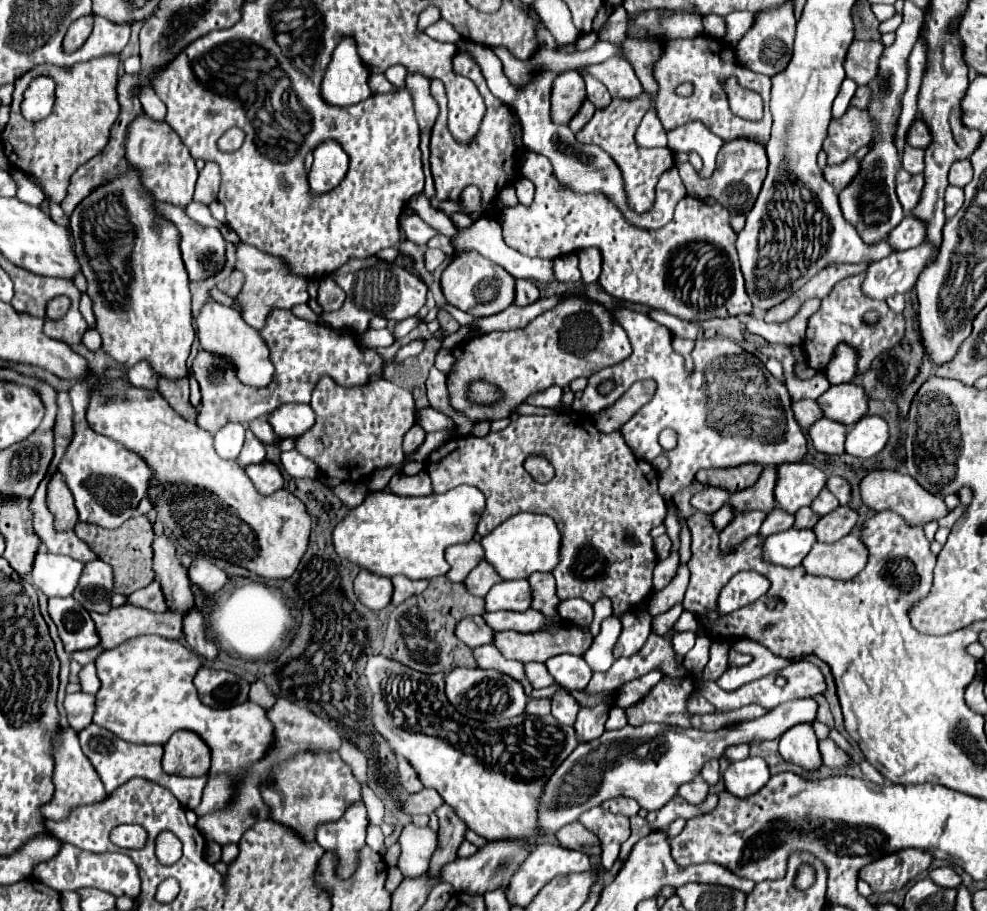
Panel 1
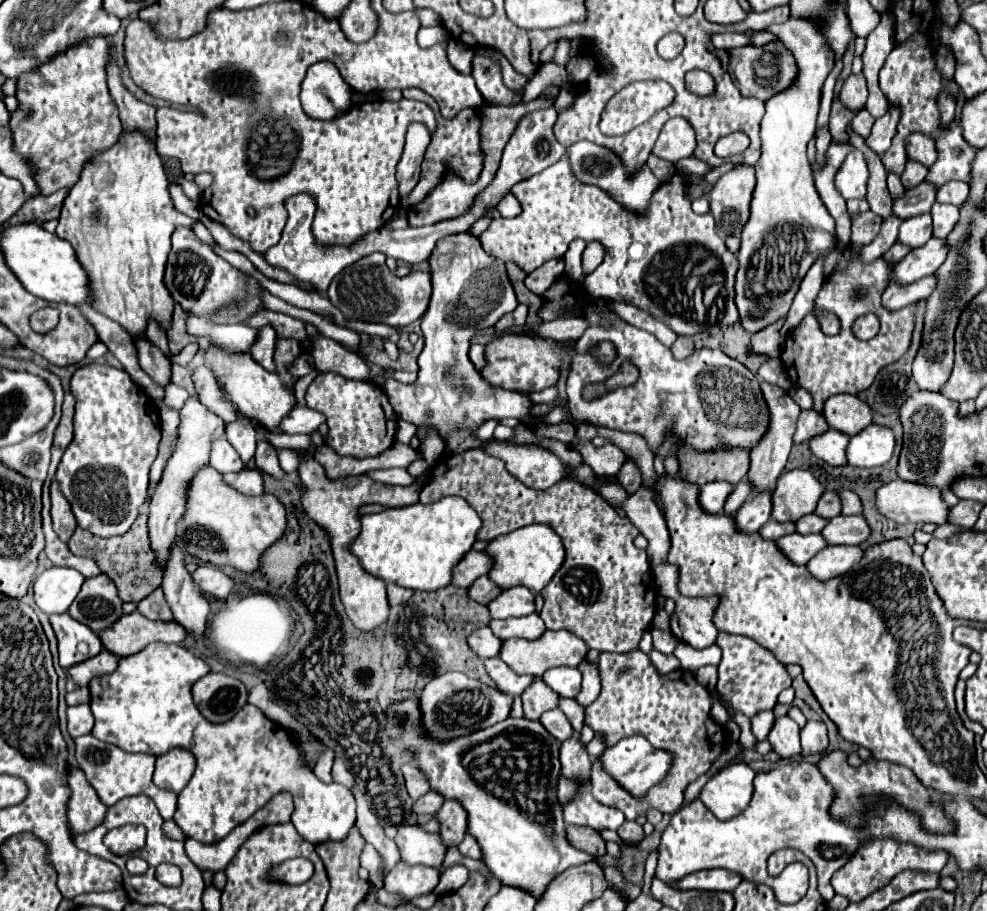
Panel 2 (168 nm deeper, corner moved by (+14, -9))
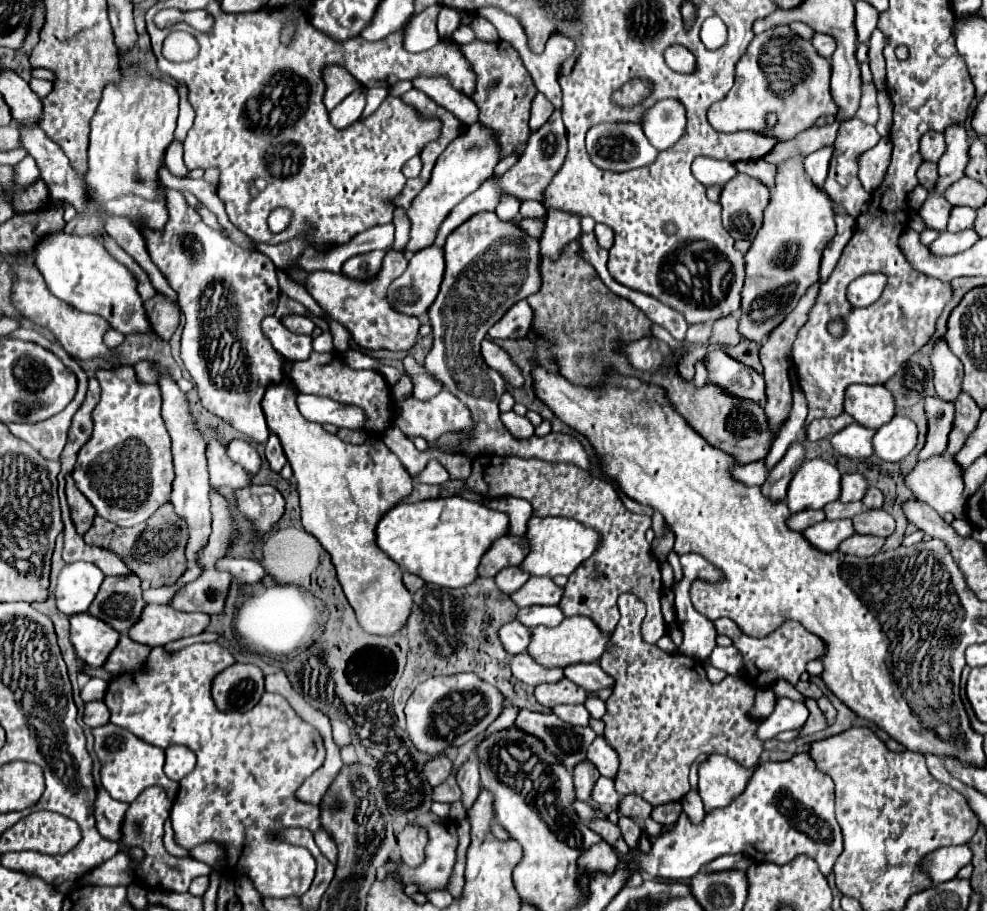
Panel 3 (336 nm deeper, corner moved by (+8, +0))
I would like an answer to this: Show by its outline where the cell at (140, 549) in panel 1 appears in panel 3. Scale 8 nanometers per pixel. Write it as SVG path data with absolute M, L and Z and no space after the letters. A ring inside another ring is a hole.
M170 503L158 507L158 511L146 519L144 523L136 527L118 527L110 521L104 521L102 517L94 517L92 527L84 535L84 541L102 549L108 549L116 553L126 567L140 577L142 589L152 589L152 587L164 587L164 585L174 585L182 573L186 571L186 559L182 557L184 545L186 545L186 523L176 517L174 509Z

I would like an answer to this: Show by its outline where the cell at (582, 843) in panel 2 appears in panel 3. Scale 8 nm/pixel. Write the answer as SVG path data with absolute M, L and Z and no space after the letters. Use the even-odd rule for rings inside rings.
M596 819L596 821L590 821L588 827L598 833L608 845L612 845L620 855L626 855L628 853L628 845L622 841L622 833L618 829L618 825L612 825L610 821L602 821L602 819Z

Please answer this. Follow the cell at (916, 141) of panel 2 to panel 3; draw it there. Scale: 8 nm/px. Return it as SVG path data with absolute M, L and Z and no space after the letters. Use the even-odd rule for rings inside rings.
M930 131L930 133L922 135L922 139L920 139L920 155L926 161L938 163L938 159L944 155L944 151L946 151L946 143L944 143L944 135L942 133Z

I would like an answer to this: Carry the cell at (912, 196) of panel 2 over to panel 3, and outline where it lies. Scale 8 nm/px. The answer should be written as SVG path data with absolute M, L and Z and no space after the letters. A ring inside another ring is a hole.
M954 123L954 125L946 127L944 137L946 137L948 149L942 155L942 159L938 161L938 181L934 185L934 193L944 193L944 189L948 189L948 185L958 181L960 177L964 177L964 167L968 161L970 139L968 139L964 127L960 123Z

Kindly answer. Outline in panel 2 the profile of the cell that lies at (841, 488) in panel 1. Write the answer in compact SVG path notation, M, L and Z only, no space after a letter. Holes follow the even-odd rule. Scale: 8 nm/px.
M840 490L840 498L842 498L842 514L862 514L862 502L854 492Z

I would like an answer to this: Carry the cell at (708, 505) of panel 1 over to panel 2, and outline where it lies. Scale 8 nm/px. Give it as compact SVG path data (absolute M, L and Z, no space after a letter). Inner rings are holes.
M710 482L700 488L700 506L712 514L720 514L724 510L724 502L728 494L734 490L728 482Z

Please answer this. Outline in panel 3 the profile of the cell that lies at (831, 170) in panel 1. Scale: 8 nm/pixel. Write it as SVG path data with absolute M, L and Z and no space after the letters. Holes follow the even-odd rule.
M882 137L876 147L868 149L858 157L858 179L868 193L876 191L882 185L890 163L890 153L892 153L890 139Z

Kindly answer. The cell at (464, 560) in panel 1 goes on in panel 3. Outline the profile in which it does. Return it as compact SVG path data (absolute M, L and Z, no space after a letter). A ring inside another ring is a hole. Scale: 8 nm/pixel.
M504 535L498 541L494 541L490 549L484 553L480 567L478 567L478 575L494 577L500 569L518 565L522 557L526 557L526 539Z

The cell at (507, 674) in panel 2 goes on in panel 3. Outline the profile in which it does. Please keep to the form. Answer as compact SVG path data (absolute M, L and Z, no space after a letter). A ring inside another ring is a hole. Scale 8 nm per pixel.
M528 653L514 655L510 659L510 669L512 669L512 675L516 679L520 679L522 683L528 683L532 687L538 683L554 683L554 681L560 681L564 677L562 669L542 667L542 665L534 663L532 657L528 657Z

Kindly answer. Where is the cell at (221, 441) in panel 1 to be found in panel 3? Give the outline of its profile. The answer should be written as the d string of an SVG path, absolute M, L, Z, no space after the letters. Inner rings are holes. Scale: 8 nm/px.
M232 439L230 443L226 443L226 453L234 463L242 465L250 475L258 473L262 461L260 461L260 455L256 453L256 449L248 441Z

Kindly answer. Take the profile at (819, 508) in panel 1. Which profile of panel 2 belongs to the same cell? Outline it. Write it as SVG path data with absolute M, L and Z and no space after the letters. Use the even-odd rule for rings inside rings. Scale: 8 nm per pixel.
M824 492L818 502L816 514L822 518L834 518L834 516L840 516L840 510L842 510L842 502L838 492Z

